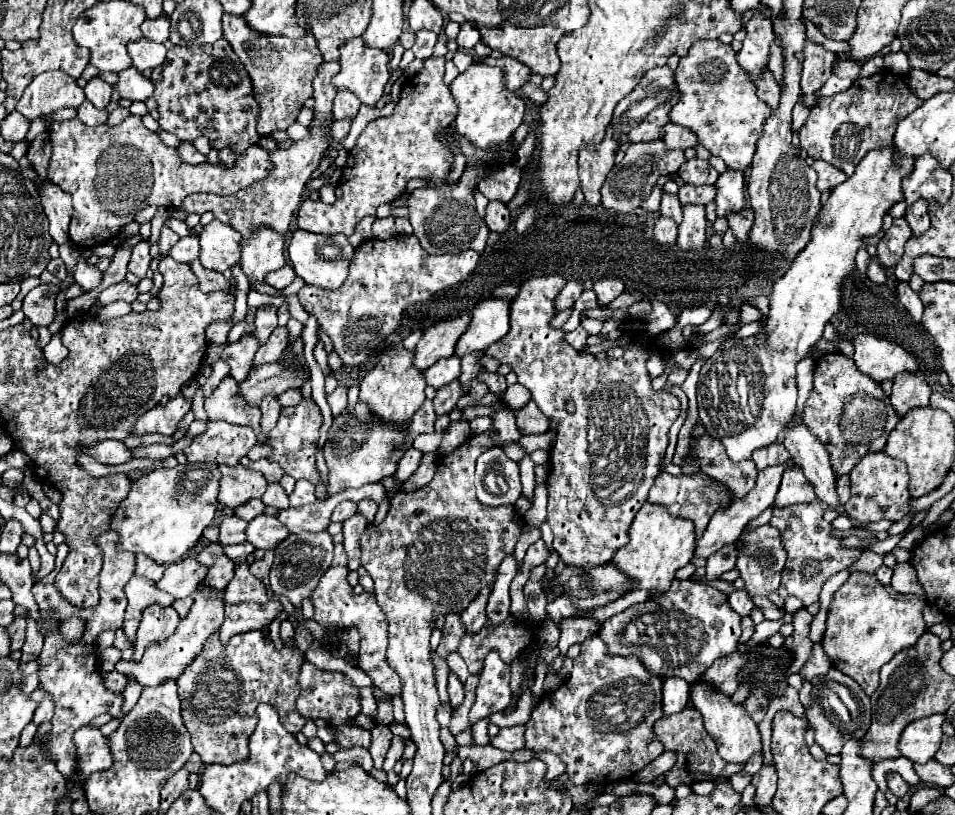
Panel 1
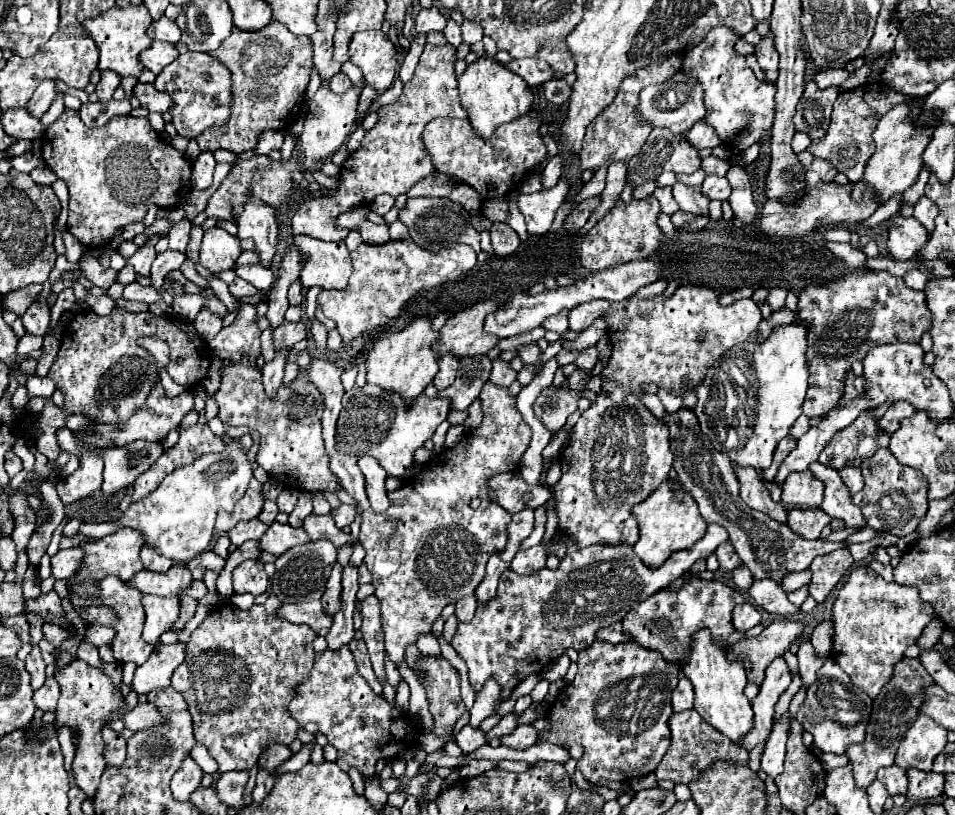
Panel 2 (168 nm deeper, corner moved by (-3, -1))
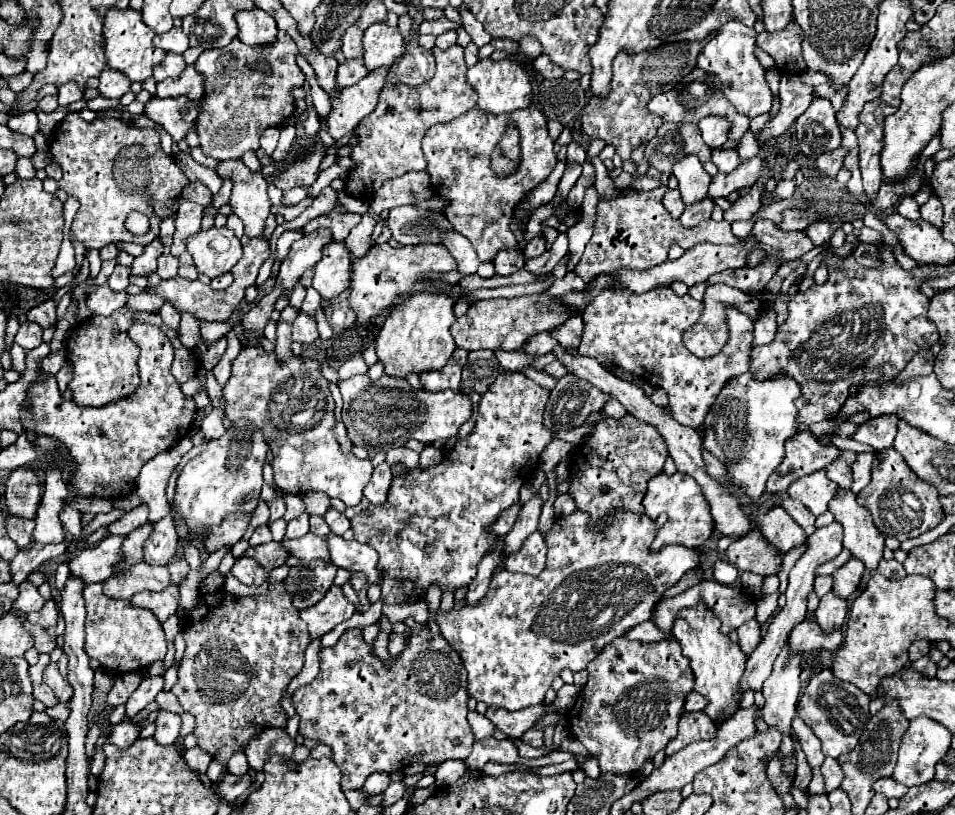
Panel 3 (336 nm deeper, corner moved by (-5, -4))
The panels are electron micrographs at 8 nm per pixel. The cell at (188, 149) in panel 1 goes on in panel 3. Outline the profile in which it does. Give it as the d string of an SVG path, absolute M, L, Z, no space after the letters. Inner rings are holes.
M241 159L219 161L215 171L219 177L233 177L233 199L229 205L233 213L243 221L245 235L263 237L265 219L271 213L267 179L261 173L249 171Z

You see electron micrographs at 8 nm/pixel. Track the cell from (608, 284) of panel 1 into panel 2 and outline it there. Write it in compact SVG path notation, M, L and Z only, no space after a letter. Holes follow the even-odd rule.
M589 302L587 306L579 306L579 310L569 312L569 330L571 332L583 332L587 330L595 318L607 310L609 302Z

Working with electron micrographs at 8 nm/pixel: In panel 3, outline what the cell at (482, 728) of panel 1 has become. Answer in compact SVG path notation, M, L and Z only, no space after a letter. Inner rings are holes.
M543 705L515 712L497 709L497 707L489 707L487 713L485 713L485 717L489 721L493 721L499 731L503 731L505 735L509 735L513 739L519 739L527 729L531 729L535 719L539 719L541 715L545 715L545 707Z

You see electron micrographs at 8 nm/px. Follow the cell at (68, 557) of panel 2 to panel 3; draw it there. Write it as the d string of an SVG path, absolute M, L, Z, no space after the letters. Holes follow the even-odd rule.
M109 535L95 547L81 549L69 559L69 573L85 583L99 583L113 575L113 565L121 557L121 543L125 537Z

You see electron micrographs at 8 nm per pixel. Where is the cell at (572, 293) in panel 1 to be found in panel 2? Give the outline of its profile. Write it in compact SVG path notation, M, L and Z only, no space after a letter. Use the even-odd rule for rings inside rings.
M555 314L547 320L543 320L541 328L545 330L553 330L553 332L559 332L559 334L565 334L567 332L567 314Z

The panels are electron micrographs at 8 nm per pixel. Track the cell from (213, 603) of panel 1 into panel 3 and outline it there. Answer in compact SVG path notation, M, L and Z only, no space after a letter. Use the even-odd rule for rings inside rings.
M157 675L157 677L145 677L145 679L141 681L141 685L131 693L129 701L125 703L127 715L133 717L133 715L139 713L141 709L145 709L145 705L151 703L159 691L163 691L163 685L165 685L163 675Z

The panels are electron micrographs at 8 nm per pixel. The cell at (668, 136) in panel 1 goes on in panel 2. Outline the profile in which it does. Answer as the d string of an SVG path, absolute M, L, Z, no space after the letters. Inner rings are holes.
M705 120L695 122L695 126L685 134L685 138L691 142L691 146L695 146L697 150L701 148L715 148L721 144L721 138L717 136L715 128L711 128Z

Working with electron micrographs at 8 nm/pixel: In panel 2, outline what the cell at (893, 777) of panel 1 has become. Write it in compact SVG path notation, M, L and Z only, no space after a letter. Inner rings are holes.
M899 766L881 768L877 772L877 780L885 784L885 788L891 796L907 794L907 774L905 774L905 770L899 770Z

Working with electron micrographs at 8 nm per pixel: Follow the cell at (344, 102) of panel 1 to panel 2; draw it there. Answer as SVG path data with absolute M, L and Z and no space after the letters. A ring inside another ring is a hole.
M339 72L339 74L335 74L335 76L331 78L329 86L331 86L331 90L333 90L335 94L343 94L347 88L351 88L351 80L349 80L349 76L345 76L343 72Z

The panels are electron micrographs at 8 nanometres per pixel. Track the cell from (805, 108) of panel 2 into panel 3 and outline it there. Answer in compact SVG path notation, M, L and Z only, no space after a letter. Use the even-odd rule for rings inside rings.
M815 99L807 111L795 121L795 137L799 151L815 159L821 153L833 151L841 145L841 133L835 119L835 109L829 99Z

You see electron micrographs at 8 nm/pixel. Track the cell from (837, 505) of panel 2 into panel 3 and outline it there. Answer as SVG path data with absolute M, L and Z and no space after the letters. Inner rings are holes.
M839 487L835 497L829 501L829 511L845 529L843 547L861 559L867 569L875 569L883 555L885 537L873 525L869 511L857 505L857 495Z

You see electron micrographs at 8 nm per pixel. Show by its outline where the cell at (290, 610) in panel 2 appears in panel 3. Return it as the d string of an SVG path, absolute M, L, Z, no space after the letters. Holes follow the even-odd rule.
M331 585L327 595L315 603L313 607L307 607L299 613L299 617L307 623L311 637L323 637L329 633L335 625L349 621L355 613L355 605L347 601L339 585Z

